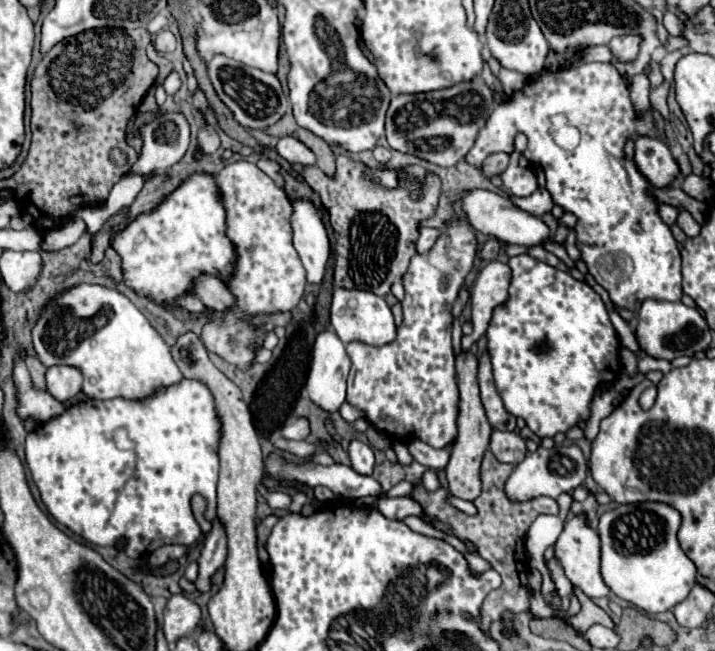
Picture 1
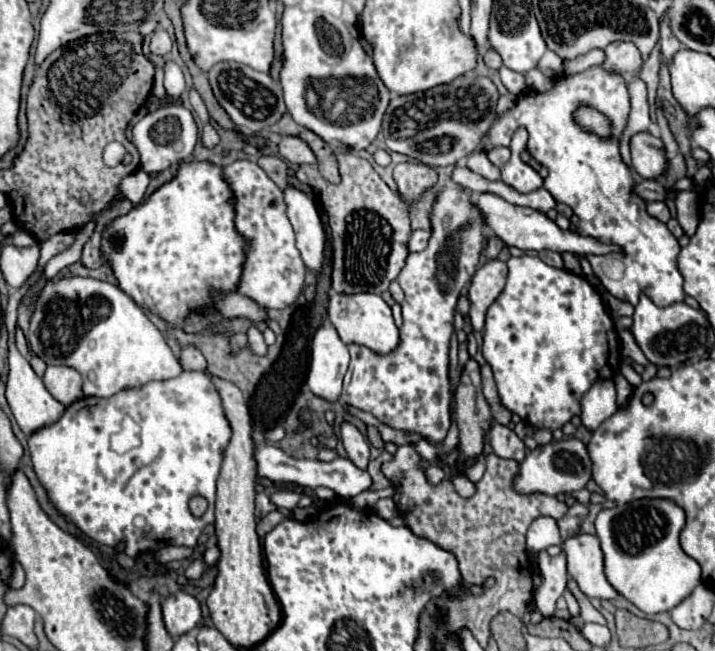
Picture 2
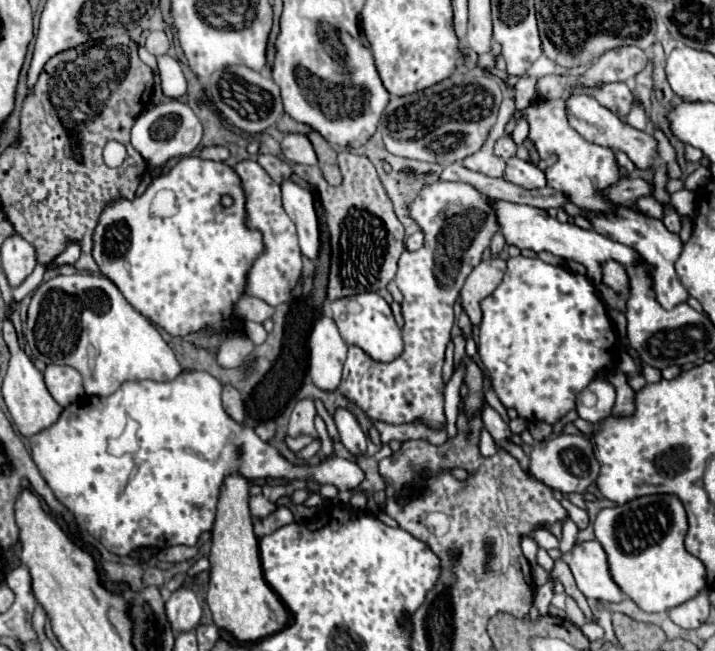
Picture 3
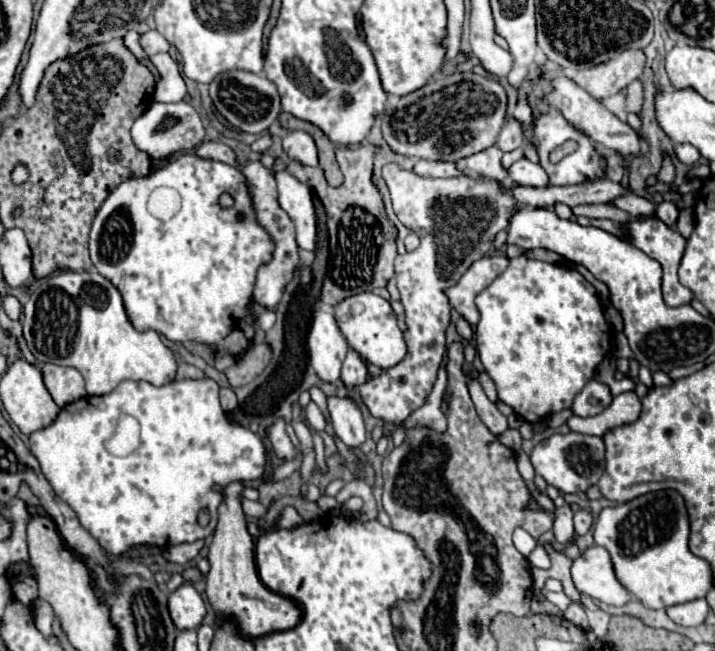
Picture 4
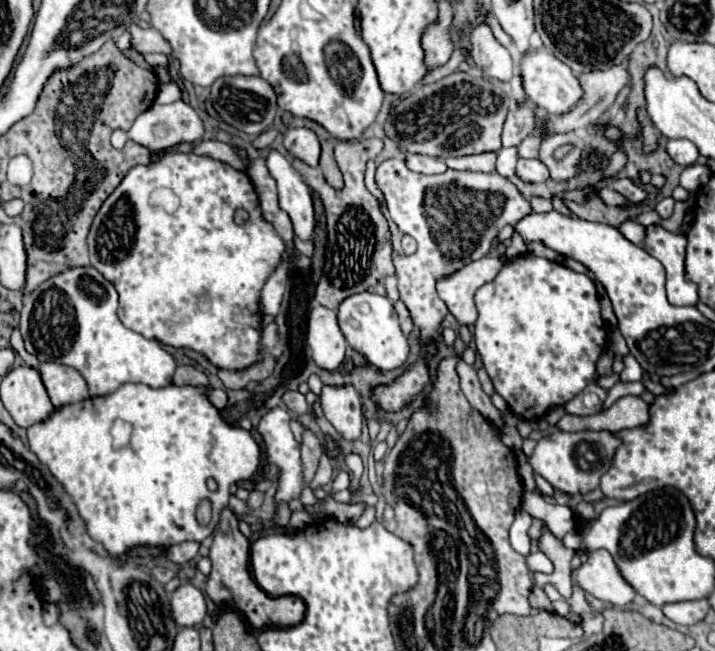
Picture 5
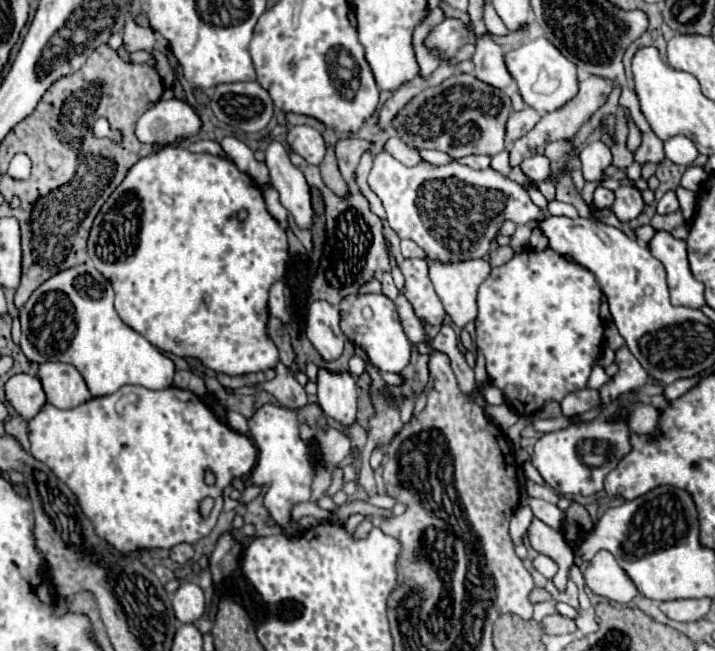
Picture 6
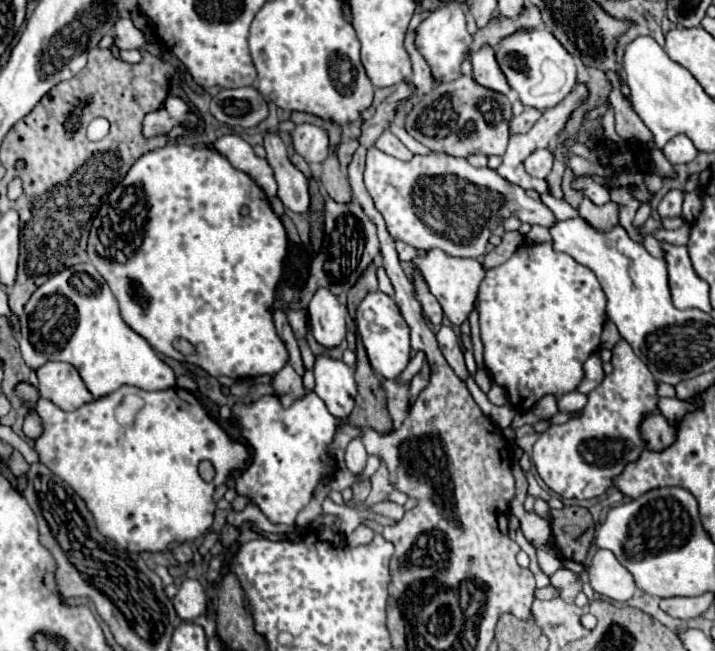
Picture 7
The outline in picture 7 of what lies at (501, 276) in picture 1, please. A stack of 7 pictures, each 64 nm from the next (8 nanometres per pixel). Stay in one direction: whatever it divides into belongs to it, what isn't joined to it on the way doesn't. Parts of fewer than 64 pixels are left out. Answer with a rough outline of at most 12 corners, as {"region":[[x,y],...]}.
{"region":[[438,248],[412,258],[444,316],[460,326],[486,274]]}

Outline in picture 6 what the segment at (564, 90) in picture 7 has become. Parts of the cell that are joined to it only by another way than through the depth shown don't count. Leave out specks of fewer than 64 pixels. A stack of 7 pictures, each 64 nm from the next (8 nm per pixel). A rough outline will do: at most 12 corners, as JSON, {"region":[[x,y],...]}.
{"region":[[548,38],[504,54],[524,104],[540,114],[578,92],[576,64]]}

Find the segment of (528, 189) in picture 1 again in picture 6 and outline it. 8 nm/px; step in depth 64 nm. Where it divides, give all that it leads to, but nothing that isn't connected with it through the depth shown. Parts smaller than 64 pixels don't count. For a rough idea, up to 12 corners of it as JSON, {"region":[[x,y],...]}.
{"region":[[530,156],[522,162],[522,172],[532,180],[550,176],[546,156]]}

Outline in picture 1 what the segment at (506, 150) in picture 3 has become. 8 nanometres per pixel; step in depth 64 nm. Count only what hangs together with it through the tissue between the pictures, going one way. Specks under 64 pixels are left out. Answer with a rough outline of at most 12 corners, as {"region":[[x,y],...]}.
{"region":[[506,152],[490,154],[482,172],[486,178],[502,174],[508,166]]}

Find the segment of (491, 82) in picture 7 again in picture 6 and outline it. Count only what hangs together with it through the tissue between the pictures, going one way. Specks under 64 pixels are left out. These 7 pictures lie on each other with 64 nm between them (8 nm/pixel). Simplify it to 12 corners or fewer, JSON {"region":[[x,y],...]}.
{"region":[[476,40],[476,78],[500,90],[512,84],[502,48]]}

